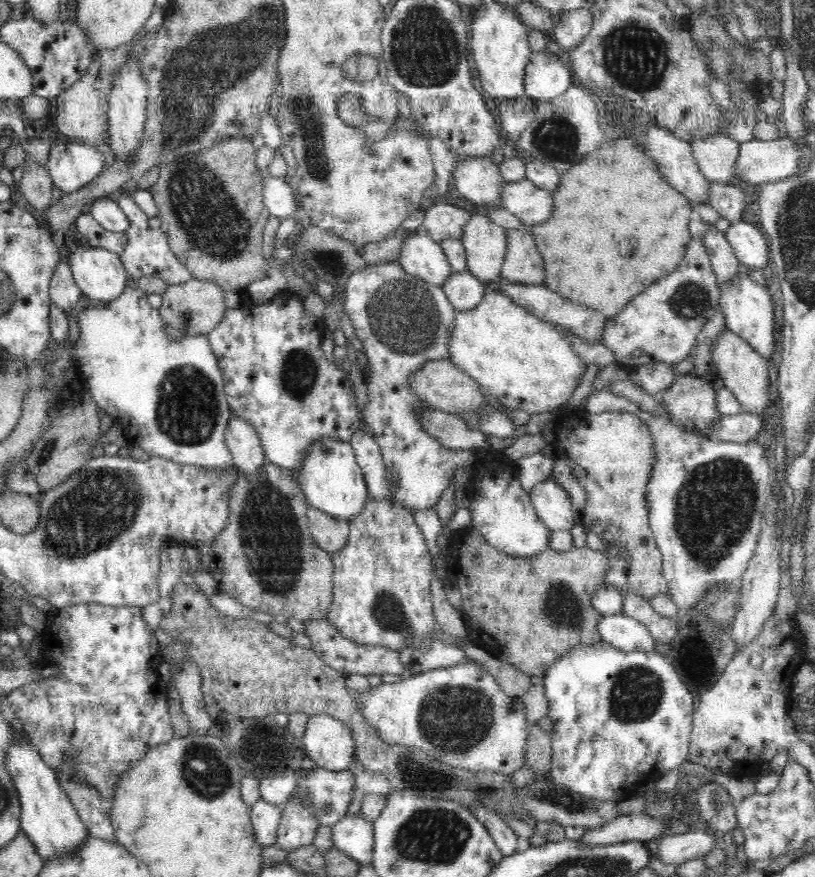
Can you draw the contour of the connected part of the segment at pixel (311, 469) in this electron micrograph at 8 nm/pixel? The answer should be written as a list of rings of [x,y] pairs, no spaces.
[[[328,438],[326,441],[314,440],[295,478],[307,504],[329,515],[347,520],[362,512],[368,500],[368,485],[355,458],[355,452],[349,442],[335,438]]]

